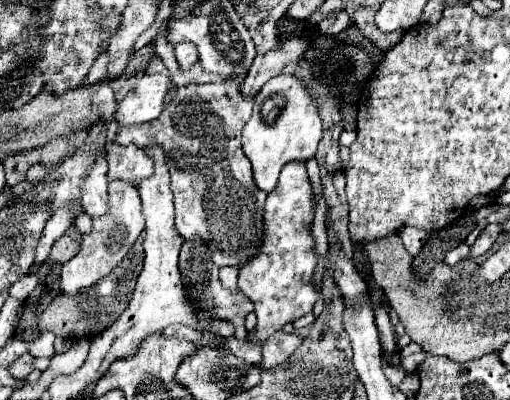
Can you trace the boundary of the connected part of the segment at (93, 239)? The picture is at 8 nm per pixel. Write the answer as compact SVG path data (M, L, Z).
M110 181L110 211L94 221L94 231L90 235L82 235L82 249L76 257L64 263L60 289L64 295L78 295L82 289L96 285L102 277L106 277L130 251L140 233L144 231L144 215L142 201L138 189L132 183Z

